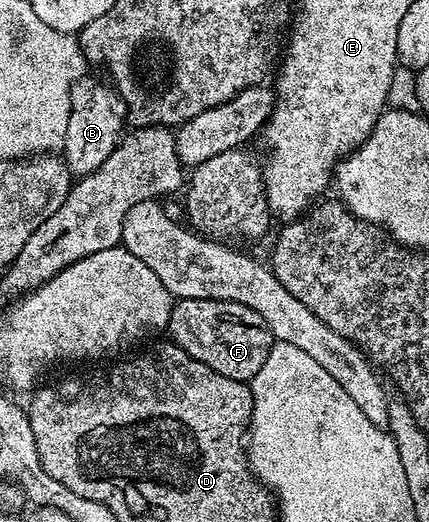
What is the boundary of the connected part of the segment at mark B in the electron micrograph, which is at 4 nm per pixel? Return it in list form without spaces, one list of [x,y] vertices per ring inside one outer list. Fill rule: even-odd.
[[[92,75],[80,77],[72,84],[73,111],[68,117],[61,157],[74,178],[86,177],[100,167],[121,140],[127,123],[128,109],[124,99],[110,84],[99,83]]]

